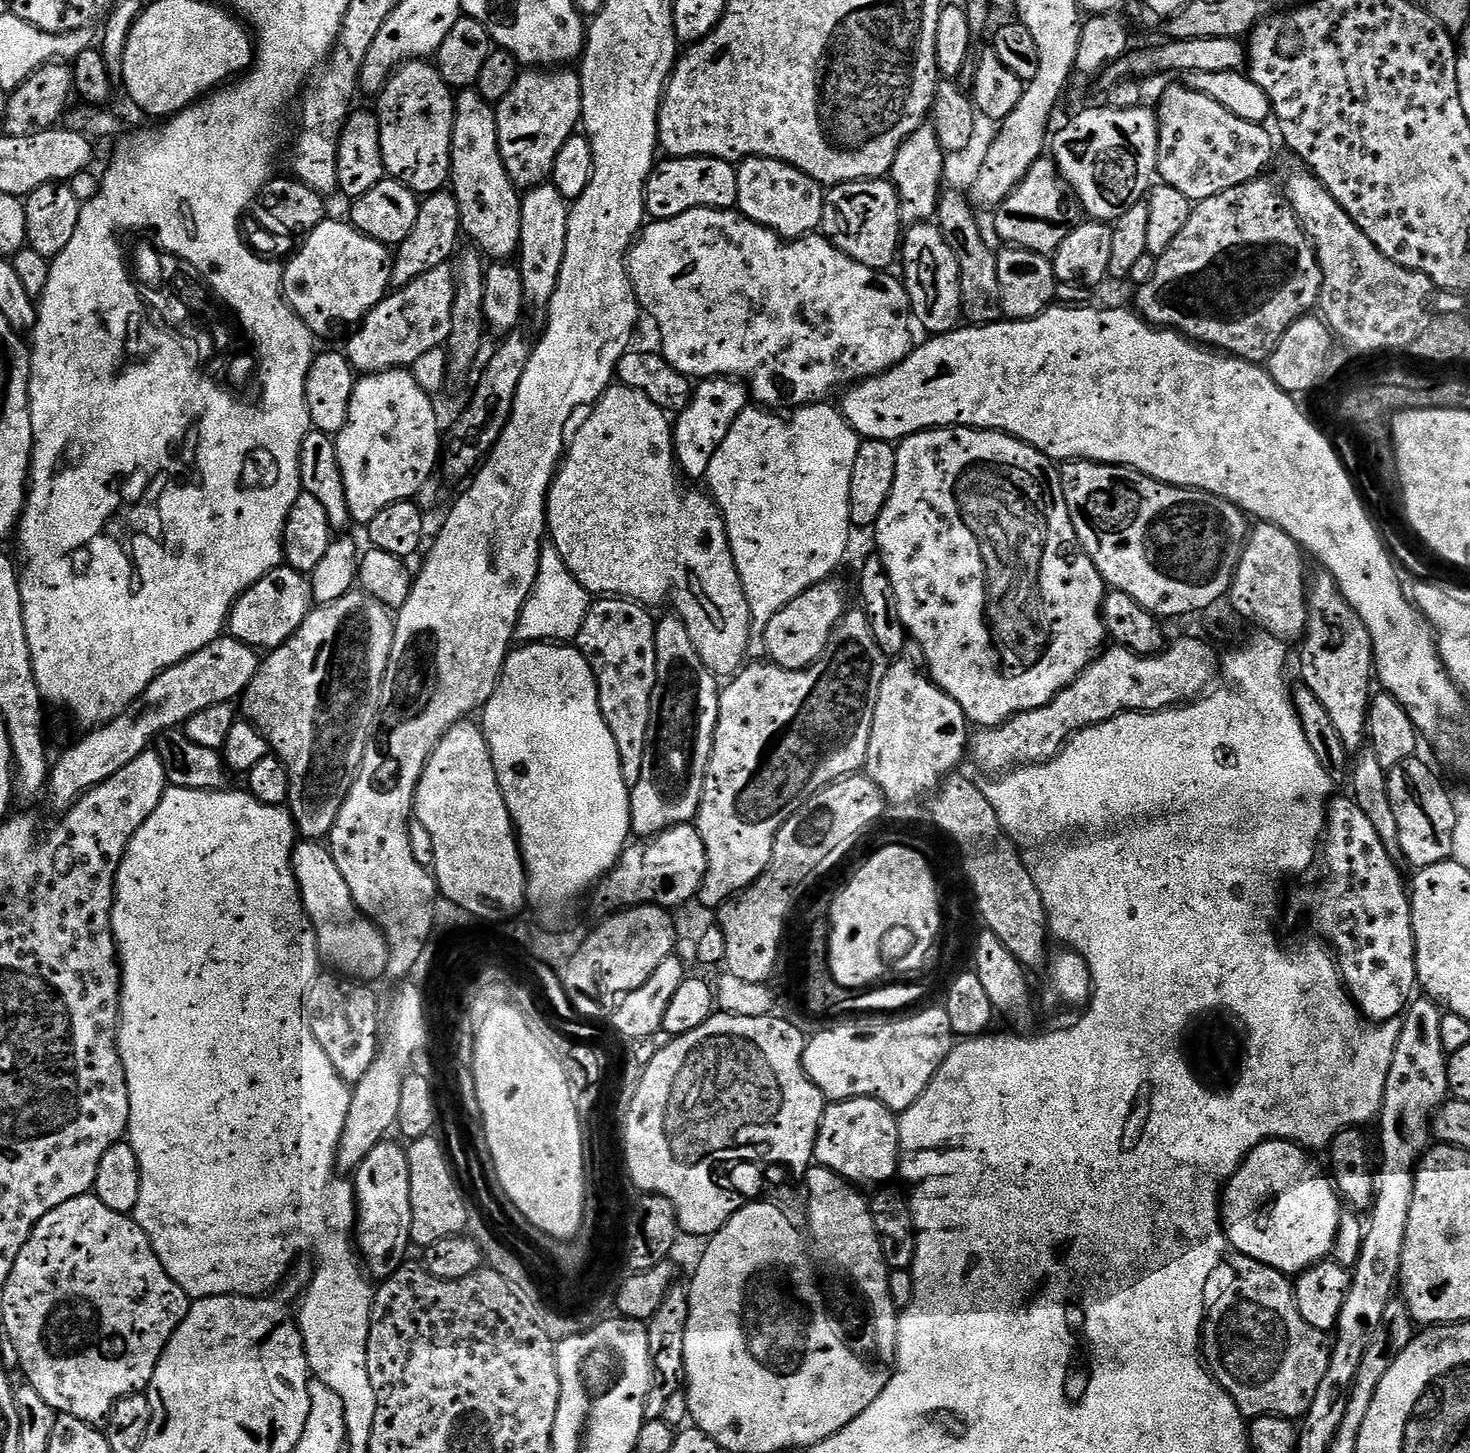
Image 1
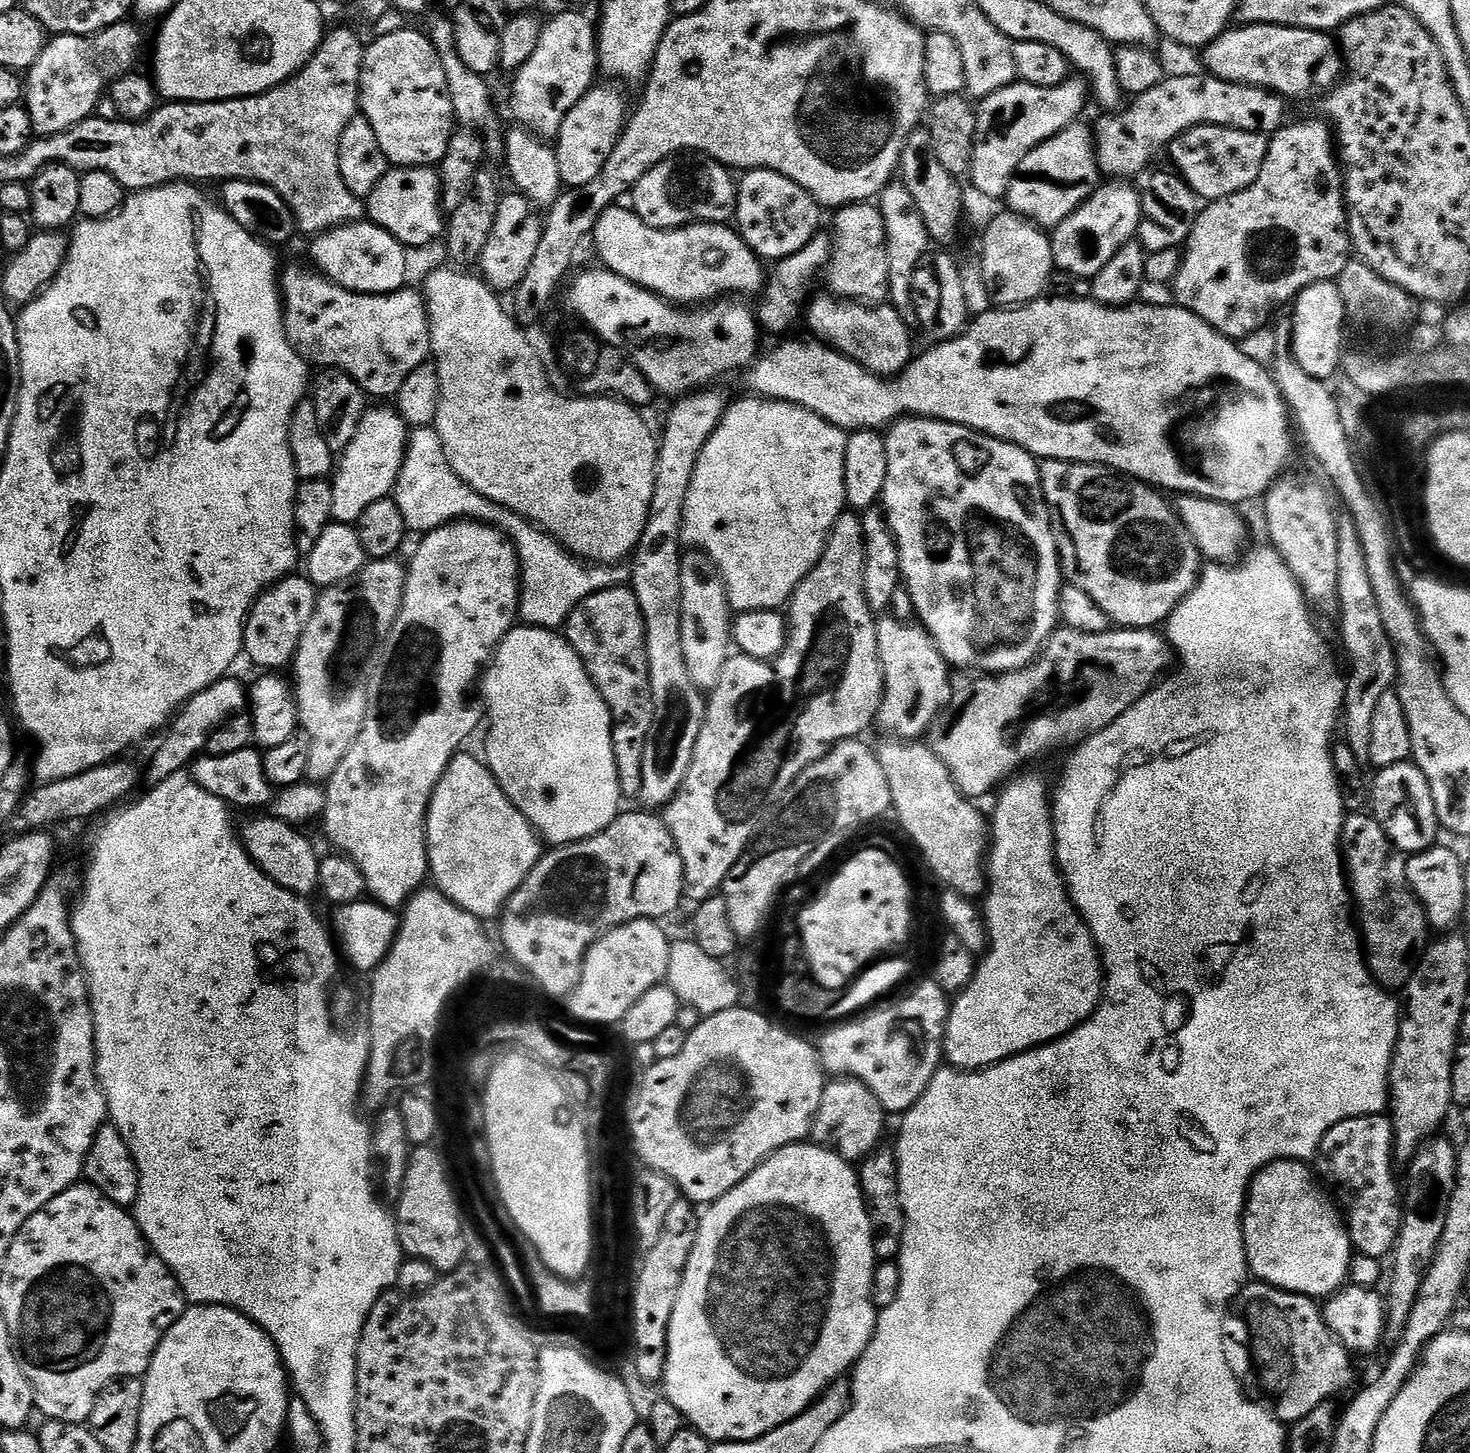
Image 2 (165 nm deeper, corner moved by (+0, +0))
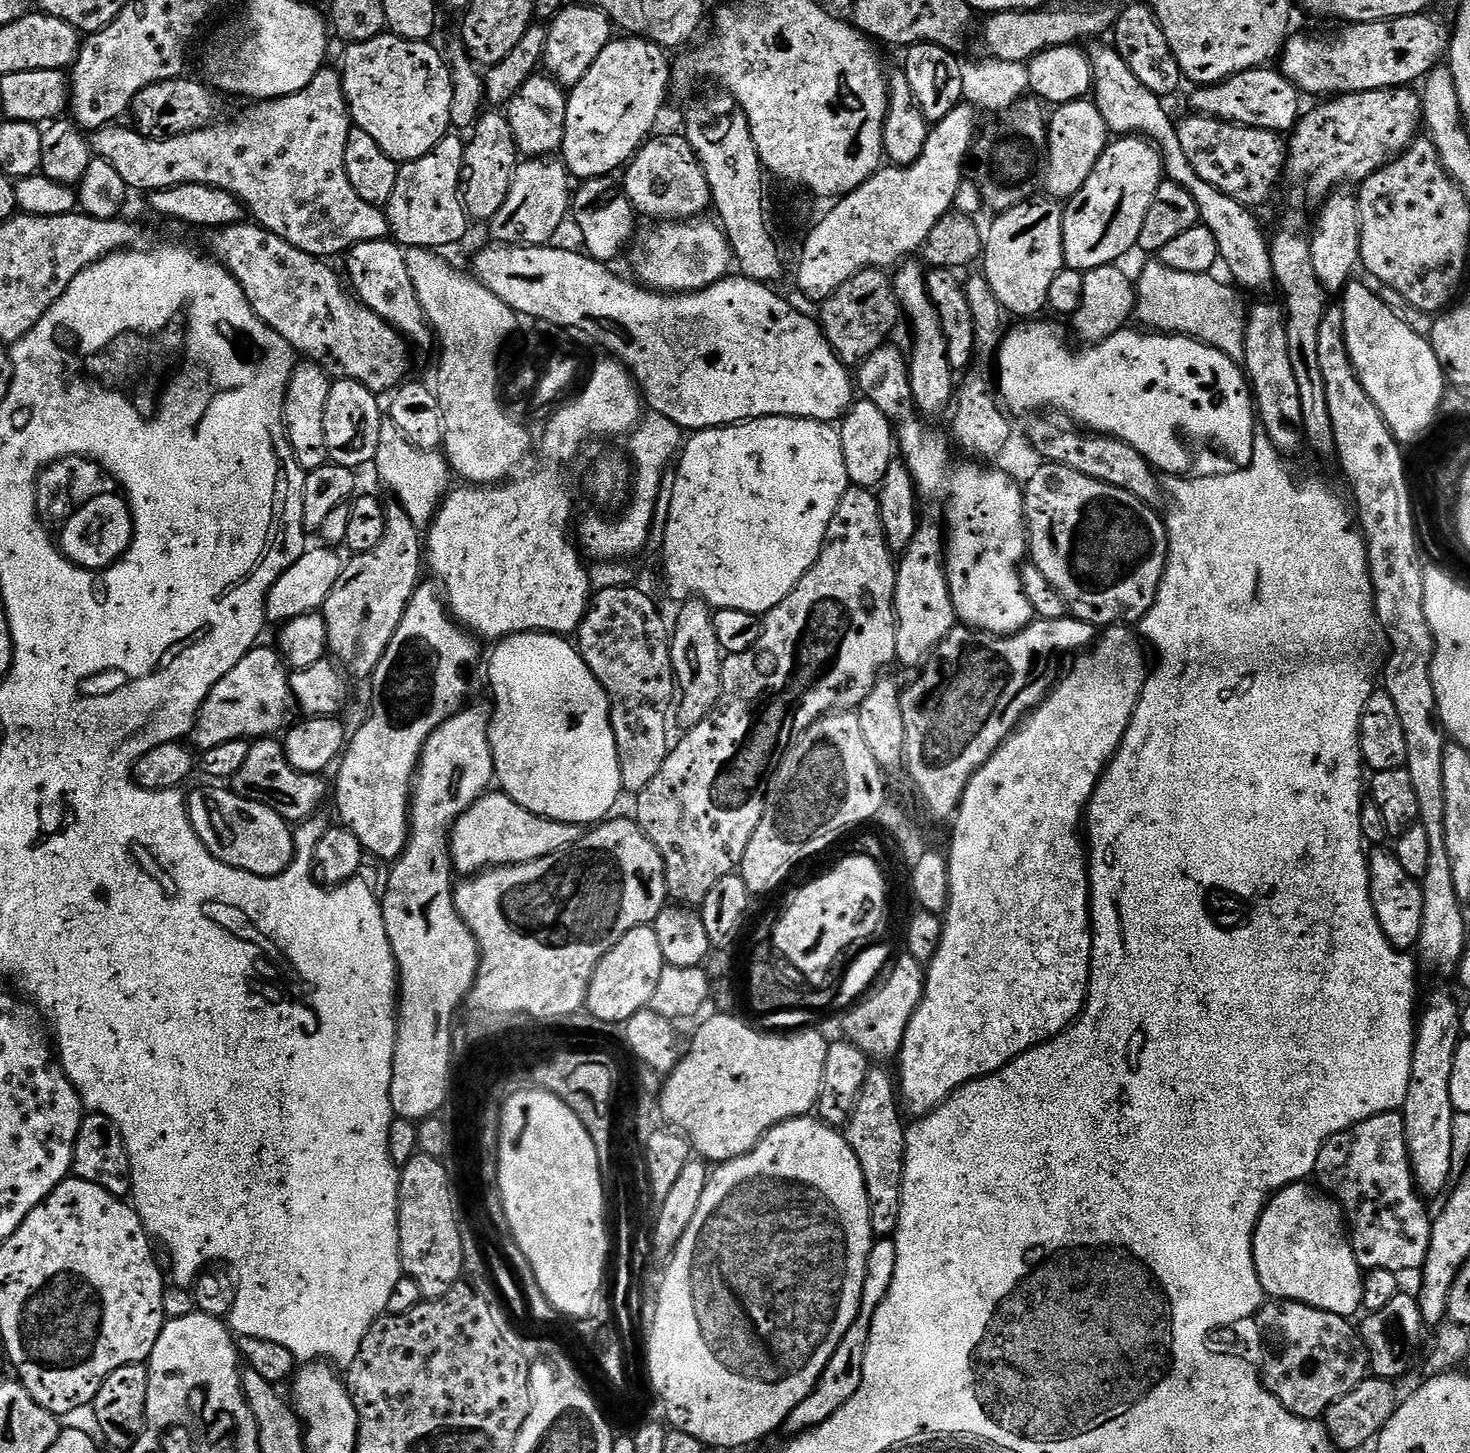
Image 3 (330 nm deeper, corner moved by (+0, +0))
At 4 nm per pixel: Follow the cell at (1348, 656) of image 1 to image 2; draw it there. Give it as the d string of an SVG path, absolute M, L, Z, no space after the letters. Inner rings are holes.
M1285 474L1274 481L1262 497L1264 524L1272 539L1269 540L1271 547L1276 549L1276 553L1286 562L1290 574L1294 574L1300 583L1300 589L1304 591L1309 605L1317 613L1325 612L1335 617L1340 606L1336 538L1338 518L1332 514L1332 504L1324 493L1325 485L1320 484L1312 480L1299 480L1291 474Z

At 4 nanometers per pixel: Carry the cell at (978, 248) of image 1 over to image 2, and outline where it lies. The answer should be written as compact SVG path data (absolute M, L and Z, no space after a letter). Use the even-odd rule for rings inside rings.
M927 127L916 128L908 135L908 140L902 146L898 176L899 179L903 180L906 190L910 190L910 194L922 214L922 222L926 222L929 237L935 243L937 240L940 243L937 245L940 246L954 243L956 235L960 232L960 219L963 221L966 216L964 208L965 189L960 188L961 181L952 176L938 162Z

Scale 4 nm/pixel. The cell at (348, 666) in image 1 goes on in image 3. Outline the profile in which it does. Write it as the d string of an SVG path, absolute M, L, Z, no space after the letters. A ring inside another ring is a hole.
M397 502L389 503L385 507L384 513L386 514L386 534L382 536L382 542L378 542L378 546L374 546L374 550L353 555L352 561L349 564L347 561L341 567L338 582L334 582L334 590L330 590L322 609L328 631L328 652L353 677L356 675L358 679L364 681L367 681L375 672L386 646L390 646L390 638L394 638L404 617L404 611L408 609L408 603L411 602L412 595L416 593L422 580L420 577L420 564L422 568L421 529L416 528L414 522L410 520L410 515L406 514L403 506Z

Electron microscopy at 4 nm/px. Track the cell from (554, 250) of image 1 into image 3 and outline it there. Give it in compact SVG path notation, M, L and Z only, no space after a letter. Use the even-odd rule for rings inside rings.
M537 74L512 95L506 105L510 130L514 130L516 151L524 158L548 158L564 147L568 92L563 84L547 74Z

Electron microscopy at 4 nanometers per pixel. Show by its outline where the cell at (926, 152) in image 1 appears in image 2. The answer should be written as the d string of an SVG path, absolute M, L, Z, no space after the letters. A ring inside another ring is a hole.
M892 179L878 197L878 207L884 219L886 230L886 262L890 265L888 275L888 300L891 307L901 314L913 311L912 287L914 286L914 270L918 270L918 262L929 255L930 237L926 230L926 222L922 222L922 214L914 202L910 190L906 190L903 180Z

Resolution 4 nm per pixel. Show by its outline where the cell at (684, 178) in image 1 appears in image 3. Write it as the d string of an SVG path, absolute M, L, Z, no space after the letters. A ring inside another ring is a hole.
M656 134L645 140L640 151L623 169L622 187L633 209L641 217L653 216L656 222L692 222L712 208L710 182L706 182L706 174L698 162L696 151L683 134Z

